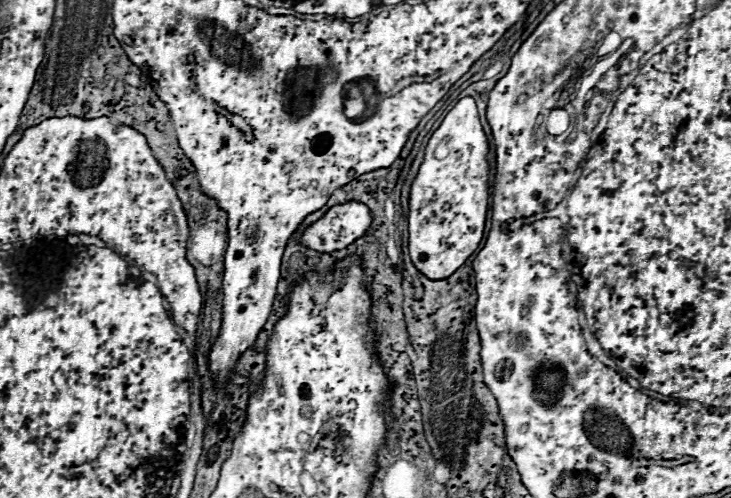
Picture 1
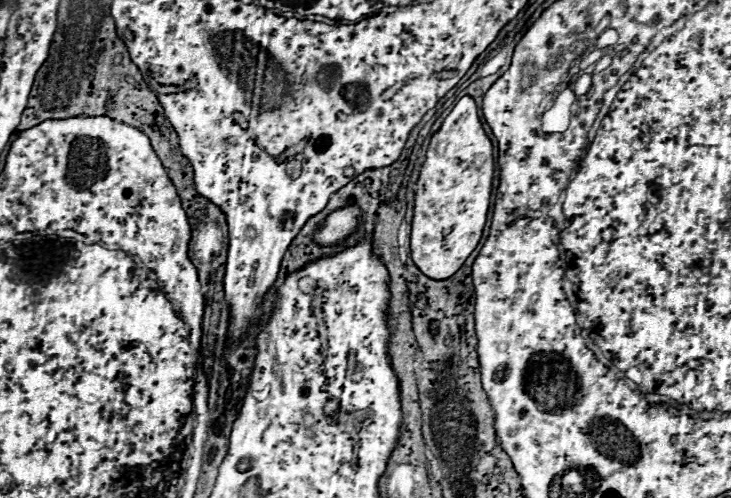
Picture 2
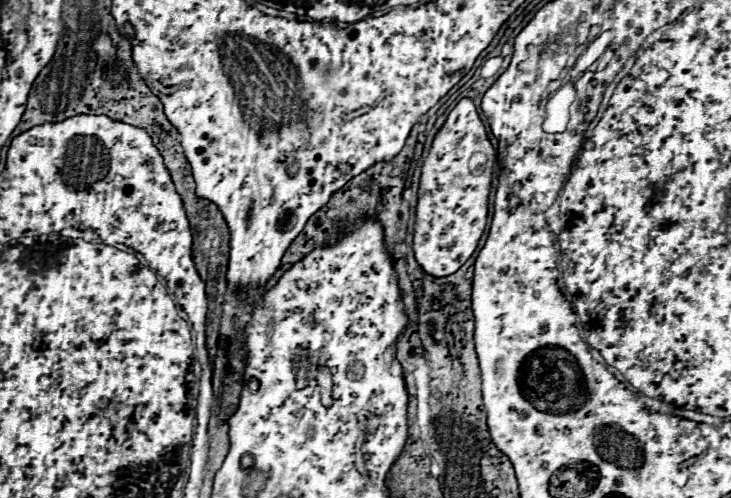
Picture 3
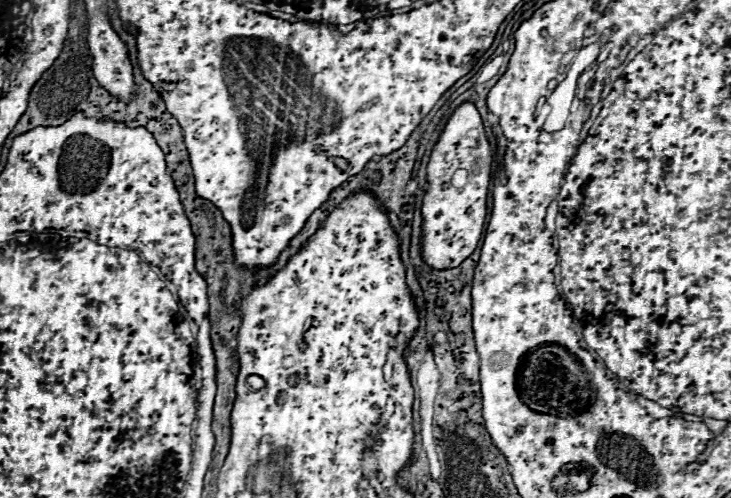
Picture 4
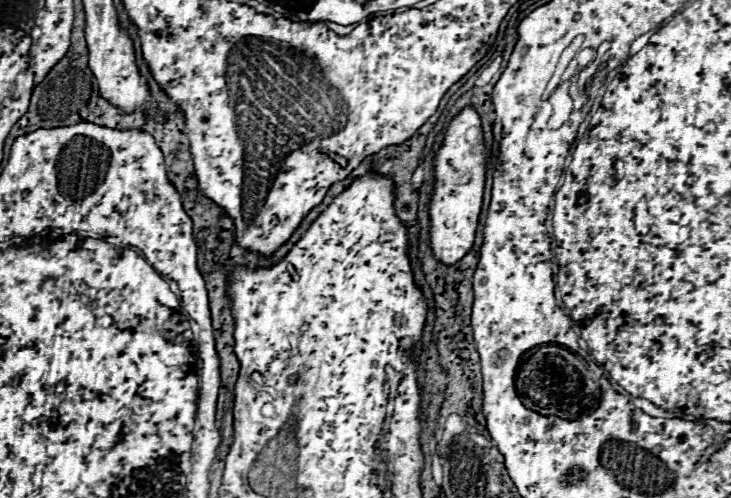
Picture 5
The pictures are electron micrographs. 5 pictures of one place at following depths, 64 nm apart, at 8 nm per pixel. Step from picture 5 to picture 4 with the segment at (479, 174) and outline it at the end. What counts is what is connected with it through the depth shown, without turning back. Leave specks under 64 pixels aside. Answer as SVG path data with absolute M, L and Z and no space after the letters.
M464 102L450 116L444 132L440 134L438 144L434 146L434 150L430 154L430 162L426 168L428 190L422 200L422 218L424 218L422 256L432 268L438 268L438 270L456 268L474 252L478 238L482 234L484 218L486 218L486 194L488 194L488 180L490 180L490 164L492 164L492 148L484 134L480 114L472 102Z

